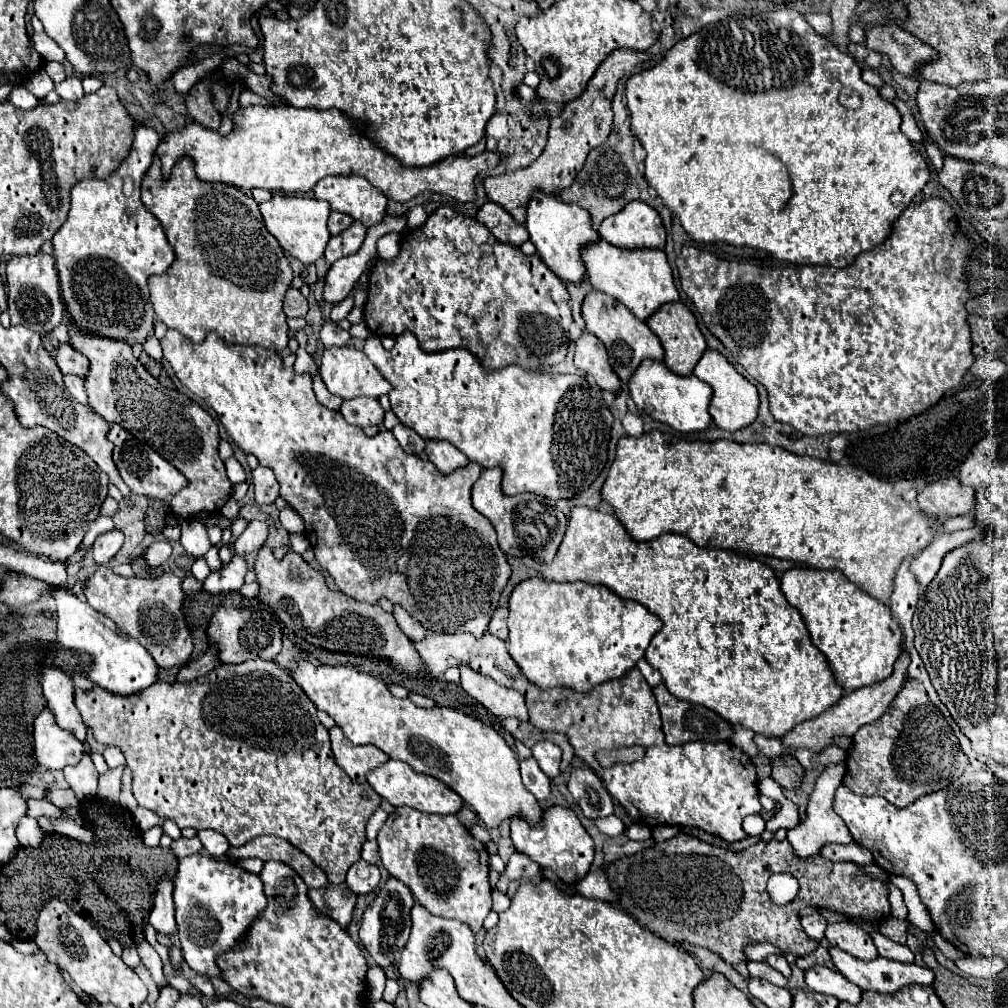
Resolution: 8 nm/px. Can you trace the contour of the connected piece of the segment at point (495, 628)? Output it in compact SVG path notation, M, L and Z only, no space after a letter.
M498 607L492 615L492 621L490 621L490 633L500 637L500 639L506 639L508 637L508 627L506 627L506 619L508 619L508 607Z

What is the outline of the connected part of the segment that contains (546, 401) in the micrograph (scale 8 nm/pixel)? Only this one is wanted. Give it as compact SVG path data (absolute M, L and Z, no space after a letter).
M410 331L398 335L396 345L390 351L382 347L376 335L370 335L364 341L364 353L392 383L390 403L400 423L414 429L424 439L450 441L480 467L500 467L504 471L502 489L506 495L536 493L546 499L572 499L588 489L606 467L610 443L606 431L612 429L612 413L602 399L602 389L582 375L548 375L540 371L526 371L518 365L486 371L466 349L448 349L438 353L422 351Z

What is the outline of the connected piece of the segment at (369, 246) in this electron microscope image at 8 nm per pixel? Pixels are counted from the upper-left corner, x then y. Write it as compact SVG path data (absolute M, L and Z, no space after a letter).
M386 215L383 221L367 229L362 249L350 257L338 259L326 273L326 285L324 285L324 301L326 303L340 303L346 299L354 287L354 283L360 279L360 275L366 271L368 261L377 255L376 244L382 235L389 232L401 233L407 222L403 216Z

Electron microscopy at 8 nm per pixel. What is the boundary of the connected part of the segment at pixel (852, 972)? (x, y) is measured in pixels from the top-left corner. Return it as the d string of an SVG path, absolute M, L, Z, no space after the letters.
M828 945L830 951L830 959L834 963L834 967L852 983L856 983L862 991L878 991L878 993L896 993L902 987L910 985L910 983L918 983L918 985L932 985L934 981L934 973L928 967L918 967L918 965L904 965L898 961L890 961L884 957L876 957L872 961L860 961L856 957L852 957L850 953Z

